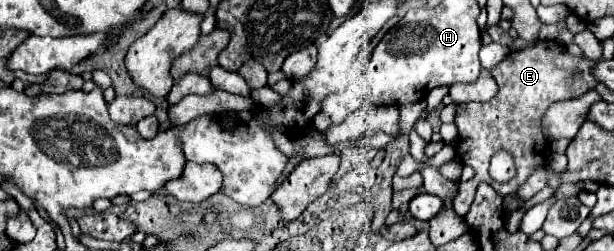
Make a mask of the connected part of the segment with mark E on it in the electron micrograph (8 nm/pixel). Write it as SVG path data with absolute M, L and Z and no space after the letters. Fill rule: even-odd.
M544 40L534 46L528 46L524 50L512 50L494 70L492 76L498 84L498 94L484 104L458 104L456 110L456 126L460 136L458 156L462 164L468 164L474 168L474 178L468 182L460 182L458 192L454 196L454 210L458 216L466 216L476 186L480 182L488 182L492 188L496 188L502 196L508 196L514 192L530 174L532 168L540 164L550 162L550 144L544 142L544 136L540 136L540 116L546 112L546 108L552 102L566 100L566 98L579 98L586 92L595 88L598 81L592 76L592 68L596 61L588 58L574 58L566 52L564 46ZM506 150L512 154L516 164L516 176L504 184L496 182L488 174L490 160L494 152Z

